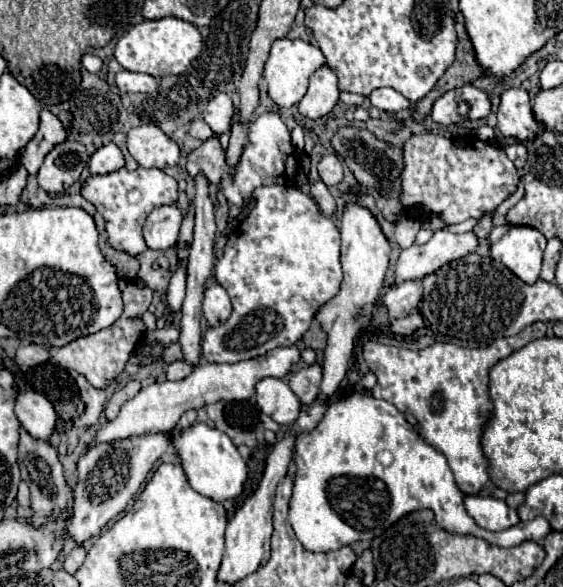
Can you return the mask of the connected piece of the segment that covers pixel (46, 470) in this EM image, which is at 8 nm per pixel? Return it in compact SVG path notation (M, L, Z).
M23 428L19 442L19 468L21 468L21 480L27 482L31 490L31 510L33 510L31 524L35 524L35 528L41 528L43 524L47 524L47 520L51 520L53 514L59 514L71 506L73 488L67 488L67 476L63 464L57 458L57 450L49 442L31 438Z

